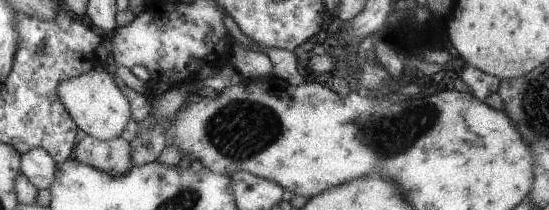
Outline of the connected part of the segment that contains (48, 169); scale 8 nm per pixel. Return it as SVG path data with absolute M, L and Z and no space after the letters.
M41 148L20 154L20 173L38 190L47 190L53 181L56 161Z

